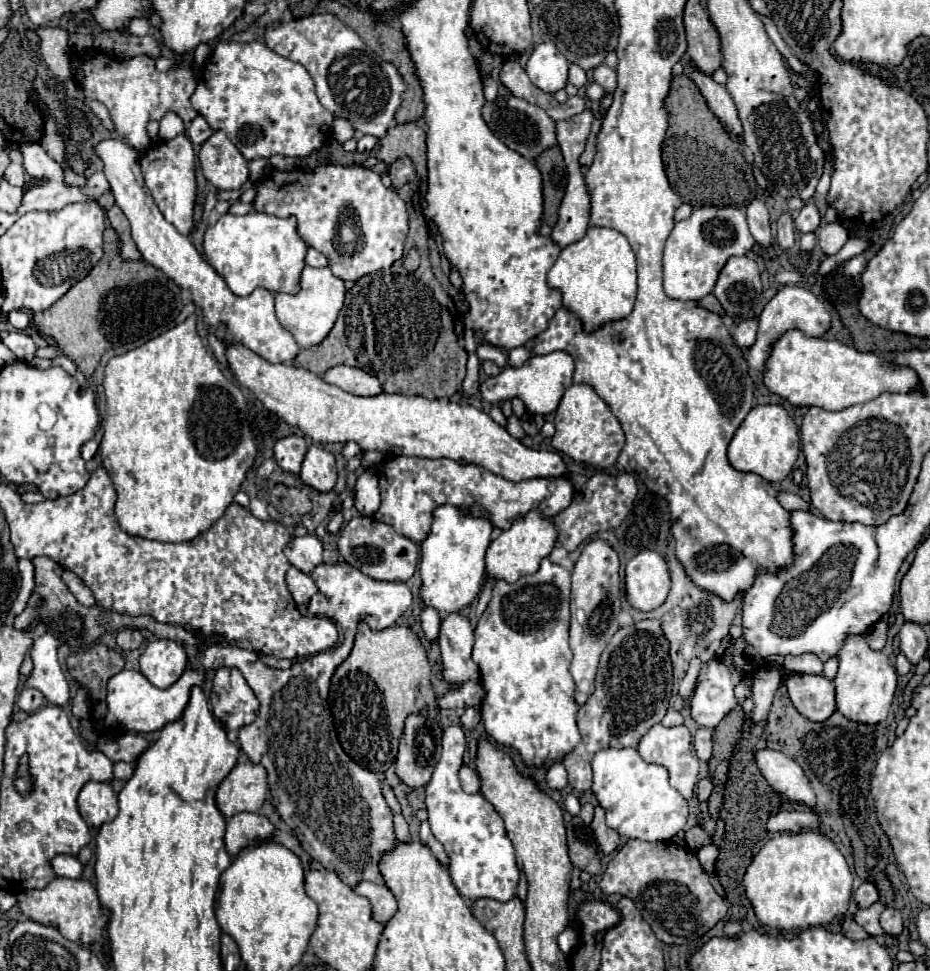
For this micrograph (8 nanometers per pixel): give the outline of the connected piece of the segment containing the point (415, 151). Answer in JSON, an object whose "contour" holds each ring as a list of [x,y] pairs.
{"contour":[[[408,122],[402,126],[392,126],[384,138],[372,150],[372,156],[380,162],[392,164],[394,160],[408,156],[412,158],[420,180],[426,180],[426,132],[416,124]]]}

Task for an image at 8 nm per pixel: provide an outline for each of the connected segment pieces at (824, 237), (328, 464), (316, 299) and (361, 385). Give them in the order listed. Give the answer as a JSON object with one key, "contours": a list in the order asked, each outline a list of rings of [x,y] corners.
{"contours":[[[[840,222],[824,224],[818,230],[818,244],[826,256],[836,254],[846,244],[846,240],[848,240],[848,230]]],[[[312,444],[306,452],[304,462],[302,462],[300,478],[308,486],[312,486],[320,492],[332,490],[336,484],[336,462],[334,462],[332,452],[324,450],[318,444]]],[[[306,266],[302,270],[300,276],[300,290],[296,294],[286,294],[286,292],[278,292],[274,294],[276,298],[276,316],[280,320],[280,324],[290,330],[296,338],[296,342],[302,348],[320,344],[326,334],[332,330],[338,312],[342,310],[344,304],[344,282],[340,278],[336,278],[328,268],[310,268]]],[[[334,366],[322,376],[322,380],[330,382],[350,394],[356,394],[356,396],[382,394],[382,386],[376,376],[372,376],[360,368],[352,368],[352,366]]]]}

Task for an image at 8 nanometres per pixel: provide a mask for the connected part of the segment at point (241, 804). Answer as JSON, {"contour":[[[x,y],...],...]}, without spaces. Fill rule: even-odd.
{"contour":[[[236,764],[230,774],[220,782],[216,790],[216,806],[224,818],[230,818],[238,812],[258,812],[268,792],[266,786],[266,770],[258,764]]]}

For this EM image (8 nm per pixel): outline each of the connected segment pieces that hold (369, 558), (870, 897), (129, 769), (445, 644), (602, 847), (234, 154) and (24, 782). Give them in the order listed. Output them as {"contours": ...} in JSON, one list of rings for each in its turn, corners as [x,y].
{"contours":[[[[368,516],[352,518],[348,526],[340,530],[338,552],[350,566],[358,568],[362,574],[374,580],[406,582],[408,578],[412,578],[418,564],[418,546],[412,540],[408,540],[406,536],[394,532],[390,526]]],[[[864,882],[856,892],[854,892],[854,900],[858,904],[858,908],[868,908],[872,906],[874,902],[880,900],[880,894],[878,894],[878,888],[874,882]]],[[[116,762],[114,764],[114,778],[116,780],[130,780],[134,774],[134,766],[128,762]]],[[[448,614],[440,622],[438,636],[442,664],[444,664],[444,680],[450,684],[464,684],[466,680],[478,680],[478,666],[472,662],[472,644],[474,644],[474,628],[470,620],[460,614]]],[[[600,806],[596,808],[596,814],[594,814],[594,820],[592,820],[590,828],[594,832],[600,856],[608,856],[608,854],[612,854],[618,848],[620,836],[612,828],[606,826],[606,822],[604,822],[604,810]]],[[[222,130],[202,144],[198,160],[204,178],[218,190],[240,190],[248,182],[248,160]]],[[[22,758],[20,760],[20,778],[16,780],[16,788],[18,788],[18,792],[20,794],[28,794],[28,790],[30,790],[30,780],[28,780],[28,774],[26,774],[26,758]]]]}

